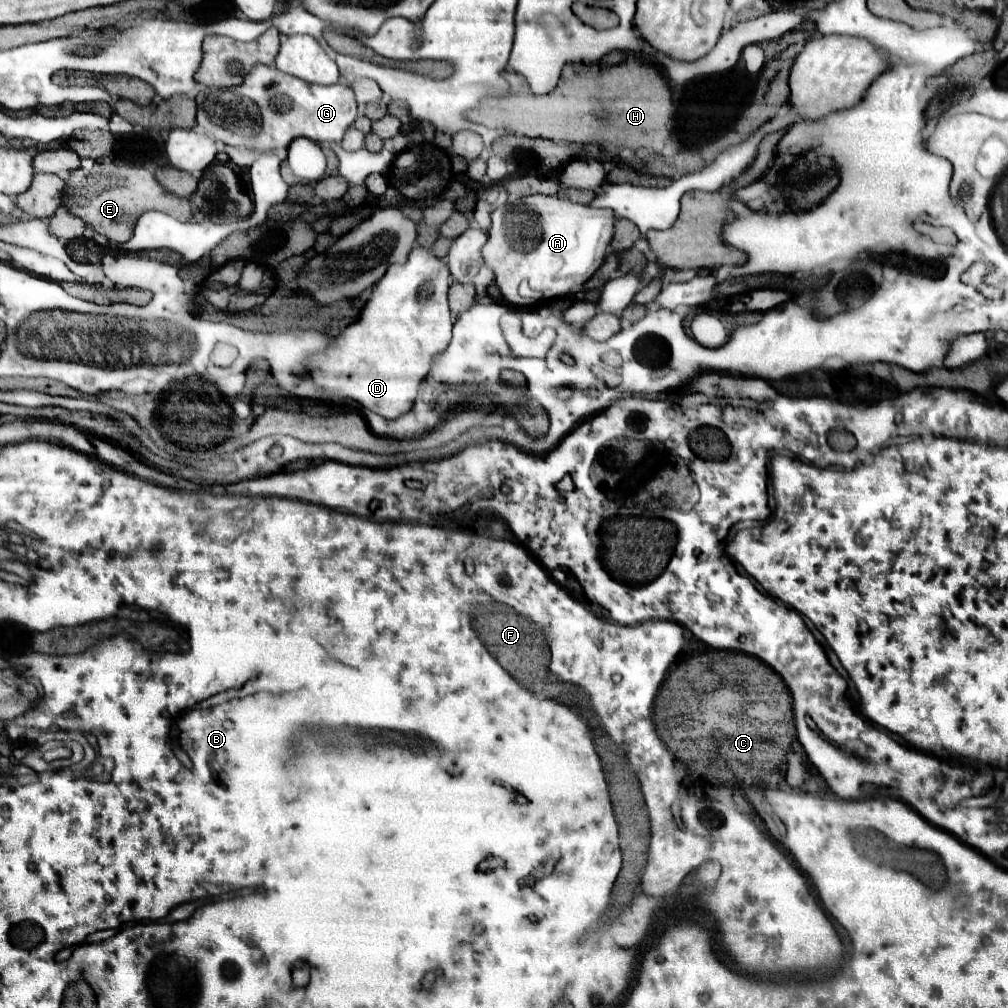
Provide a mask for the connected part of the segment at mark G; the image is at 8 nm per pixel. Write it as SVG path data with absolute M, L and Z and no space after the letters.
M273 65L257 67L245 77L243 85L233 89L235 93L253 99L261 109L263 127L259 135L251 137L247 145L259 151L275 151L281 147L289 147L291 141L297 137L307 137L315 143L341 143L345 131L353 125L357 117L357 101L353 89L347 83L315 85L281 73Z

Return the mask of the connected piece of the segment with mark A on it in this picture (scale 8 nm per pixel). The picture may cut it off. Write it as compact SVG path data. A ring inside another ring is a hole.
M531 195L495 209L491 215L491 221L493 223L489 229L489 239L481 249L483 261L495 273L495 283L501 295L511 305L527 307L541 299L553 299L553 297L581 291L583 283L601 267L609 251L611 225L615 223L615 215L609 209L595 209L591 205L579 205L559 197Z

